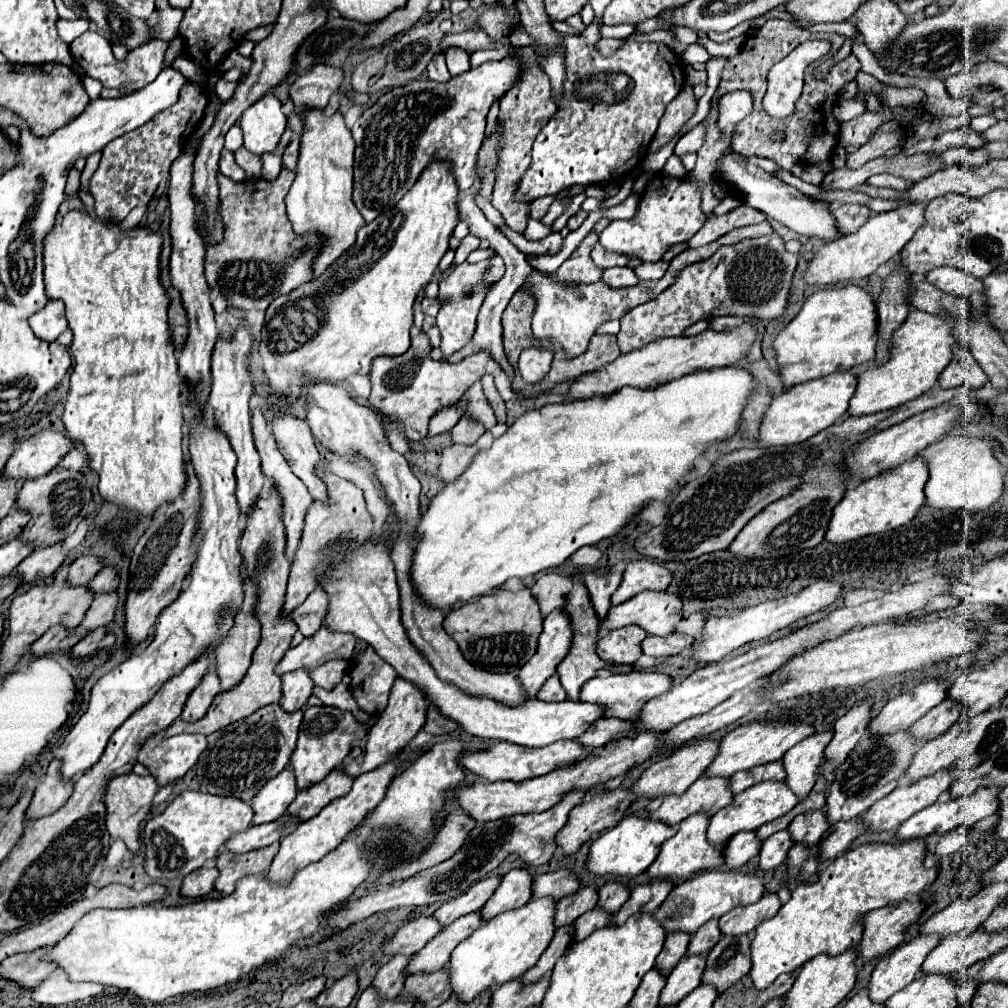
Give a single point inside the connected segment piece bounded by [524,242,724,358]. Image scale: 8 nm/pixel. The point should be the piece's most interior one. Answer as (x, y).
(568, 315)

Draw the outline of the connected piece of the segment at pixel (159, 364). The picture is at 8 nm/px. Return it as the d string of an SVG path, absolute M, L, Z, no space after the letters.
M66 212L62 216L62 222L54 226L54 230L46 236L44 240L44 282L46 282L46 294L48 298L58 298L66 304L66 320L70 330L74 332L74 340L70 346L70 354L74 356L74 370L70 376L70 392L66 400L66 408L62 414L62 422L66 426L66 434L72 440L72 444L82 446L88 454L88 466L92 472L100 476L98 490L100 496L116 504L124 510L136 512L140 516L150 516L154 514L160 506L174 502L176 498L182 496L186 488L186 458L182 452L182 438L184 438L184 398L182 398L182 388L184 388L184 378L178 372L176 364L176 354L174 346L170 342L170 330L168 330L168 296L166 288L160 284L160 268L158 268L158 258L160 258L160 248L162 248L162 236L158 232L148 232L146 228L134 228L128 232L120 232L116 224L106 224L96 216L84 214L84 212Z

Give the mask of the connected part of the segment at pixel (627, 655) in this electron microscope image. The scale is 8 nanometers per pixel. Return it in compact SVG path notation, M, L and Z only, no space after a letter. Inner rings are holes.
M622 626L608 630L606 636L600 636L596 652L602 660L612 664L634 664L642 654L640 644L644 638L646 630L640 630L640 626Z

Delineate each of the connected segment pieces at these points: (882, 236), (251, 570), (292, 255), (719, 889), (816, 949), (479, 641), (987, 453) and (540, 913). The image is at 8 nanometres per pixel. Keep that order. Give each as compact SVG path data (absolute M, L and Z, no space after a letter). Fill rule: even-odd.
M926 202L902 204L894 210L874 214L858 232L842 236L840 240L826 242L810 262L806 272L808 284L836 284L844 280L858 280L870 276L880 264L888 262L892 256L900 254L900 250L914 238L914 234L924 226Z
M270 486L266 498L260 496L256 500L256 506L252 506L252 510L246 514L246 530L240 538L240 552L244 556L246 574L248 574L248 578L252 578L252 582L256 582L256 590L260 590L260 598L256 600L256 618L260 618L262 636L260 636L258 648L254 650L252 666L248 668L248 674L242 678L240 684L236 684L228 692L220 692L214 698L214 702L210 704L204 718L200 718L196 722L184 722L182 718L178 718L178 720L174 720L174 724L170 724L164 730L164 734L162 734L164 738L176 736L176 734L206 734L208 736L236 720L242 720L242 718L254 714L262 706L280 702L282 680L274 672L274 668L282 660L286 650L290 648L290 640L296 632L296 622L292 622L290 616L280 618L280 610L284 610L284 594L286 594L288 570L290 570L290 562L284 556L286 534L284 534L284 522L280 518L280 506L282 506L280 496Z
M282 170L274 182L264 178L256 182L234 182L218 172L218 214L224 222L224 238L222 242L214 242L208 232L202 236L208 238L204 240L204 276L212 292L224 294L234 308L266 310L276 296L288 294L300 284L312 280L310 264L316 256L316 248L320 246L320 238L316 238L316 234L298 238L286 216L284 198L294 182L294 176L296 174L292 170ZM262 262L274 274L262 274Z
M712 870L694 876L692 880L686 880L678 886L672 888L668 898L662 902L662 906L654 912L654 918L662 924L662 928L672 934L672 932L686 932L694 934L704 922L712 918L722 918L730 910L738 906L748 906L754 904L762 898L764 894L764 884L758 876L754 874L742 874L742 872L730 872L730 870Z
M910 840L898 844L864 844L856 850L848 850L836 860L822 862L818 882L798 884L792 898L778 910L778 914L756 928L750 946L752 970L748 976L752 978L752 984L758 990L764 990L780 974L796 972L816 954L840 956L842 952L856 948L862 938L858 918L864 912L918 896L936 880L938 870L924 868L924 854L924 840Z
M500 588L494 594L480 596L476 602L470 602L470 604L464 604L462 608L452 610L444 618L444 630L448 636L452 636L456 640L464 658L468 662L472 662L474 666L488 670L488 672L518 672L536 652L536 642L542 632L542 614L540 614L538 602L534 600L534 596L528 588L518 590L518 592Z
M948 436L920 452L928 460L930 480L924 488L926 504L932 508L956 510L986 510L1004 492L1004 468L994 456L994 444L988 438Z
M552 898L530 900L522 908L504 912L490 922L484 922L478 930L472 932L472 936L460 942L460 946L456 946L452 952L448 966L444 966L452 986L452 996L460 1004L468 1004L484 990L494 990L496 986L516 980L526 970L530 970L556 932L554 908L556 902Z

